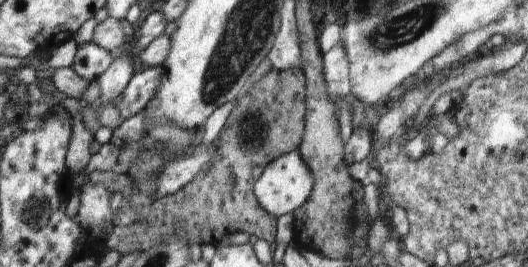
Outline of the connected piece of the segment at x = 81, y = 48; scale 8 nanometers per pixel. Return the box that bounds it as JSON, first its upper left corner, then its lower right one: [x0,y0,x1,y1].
[71,43,113,82]

